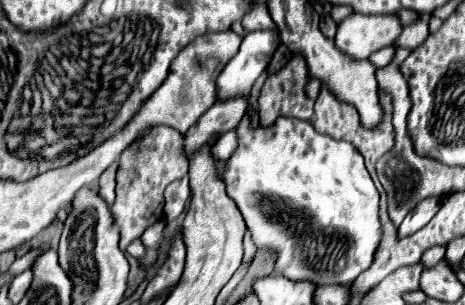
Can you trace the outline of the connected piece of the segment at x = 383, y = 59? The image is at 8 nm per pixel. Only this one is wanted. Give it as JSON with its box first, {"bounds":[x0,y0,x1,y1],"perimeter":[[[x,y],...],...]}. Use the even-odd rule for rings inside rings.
{"bounds":[370,45,396,67],"perimeter":[[[390,45],[390,47],[384,47],[384,49],[376,51],[376,53],[372,53],[370,61],[372,61],[376,67],[384,67],[384,65],[388,65],[388,63],[394,59],[394,55],[396,55],[396,49]]]}

